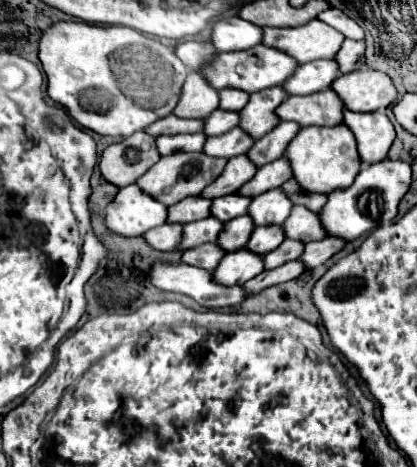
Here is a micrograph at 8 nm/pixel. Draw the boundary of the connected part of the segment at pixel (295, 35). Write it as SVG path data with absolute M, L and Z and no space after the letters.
M312 19L302 27L268 27L264 29L264 45L292 55L298 65L322 59L316 53L338 53L344 35L320 19Z

